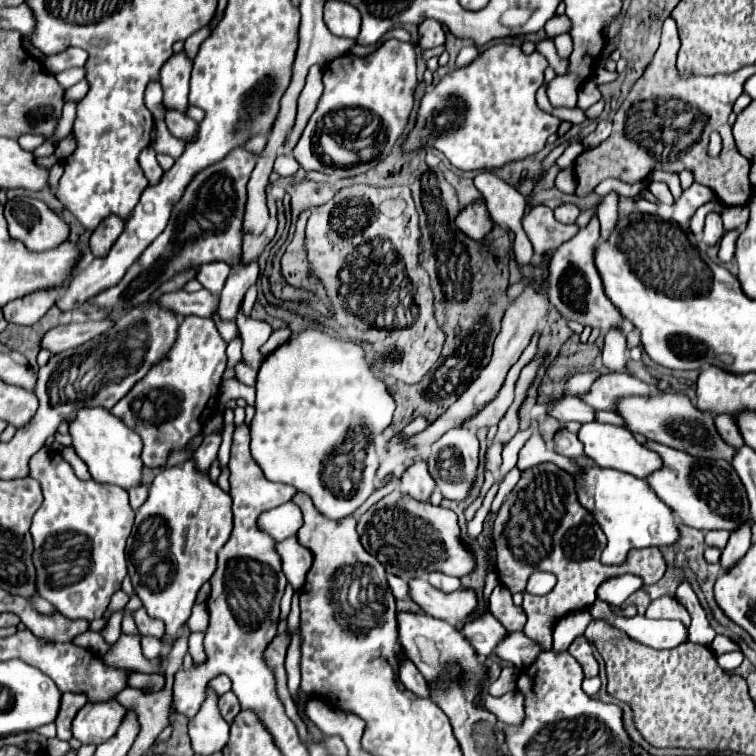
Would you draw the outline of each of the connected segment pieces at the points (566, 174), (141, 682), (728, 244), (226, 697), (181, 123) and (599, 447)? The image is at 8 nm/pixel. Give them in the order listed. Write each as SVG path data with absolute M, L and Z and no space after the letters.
M571 167L562 169L555 179L555 186L560 191L571 194L571 188L577 187L577 181L574 179L574 169Z
M134 673L134 677L130 677L130 687L138 687L138 689L148 689L149 693L154 693L164 689L166 685L166 677L162 673Z
M728 231L728 233L722 237L722 241L720 241L720 249L718 249L718 257L720 257L720 261L728 263L728 261L734 257L734 243L736 243L736 237L738 237L736 231Z
M228 691L228 693L220 696L220 699L218 699L218 707L222 717L226 719L228 723L232 723L234 717L238 715L238 711L240 711L240 703L238 703L238 699L234 697L232 691Z
M168 111L166 125L168 125L170 133L182 141L190 139L196 133L196 121L192 121L190 117L184 117L184 113L180 113L180 111Z
M584 423L582 429L578 431L578 439L584 445L584 453L596 461L598 467L608 467L608 469L616 469L622 473L630 473L636 475L640 479L652 475L654 471L662 469L662 457L656 451L650 451L646 447L642 447L640 443L636 443L636 439L632 437L630 431L616 427L616 425L608 425L608 423Z

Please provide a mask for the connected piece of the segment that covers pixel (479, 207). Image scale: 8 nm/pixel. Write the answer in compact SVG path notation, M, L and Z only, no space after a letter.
M476 199L470 205L462 207L456 215L456 227L472 241L484 241L484 237L494 229L494 221L488 213L486 201Z

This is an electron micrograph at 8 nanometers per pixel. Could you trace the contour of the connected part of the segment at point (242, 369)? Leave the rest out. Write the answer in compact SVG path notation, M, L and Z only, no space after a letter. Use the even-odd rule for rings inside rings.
M238 363L238 365L236 365L236 379L238 379L240 383L244 383L244 385L254 387L254 383L256 383L256 371L252 371L252 369L246 367L244 363Z

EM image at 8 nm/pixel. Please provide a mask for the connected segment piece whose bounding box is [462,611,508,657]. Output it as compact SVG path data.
M486 611L484 615L472 617L462 633L466 635L466 639L470 641L470 645L484 657L492 655L494 649L506 639L506 629L502 627L502 623L498 623L490 611Z

